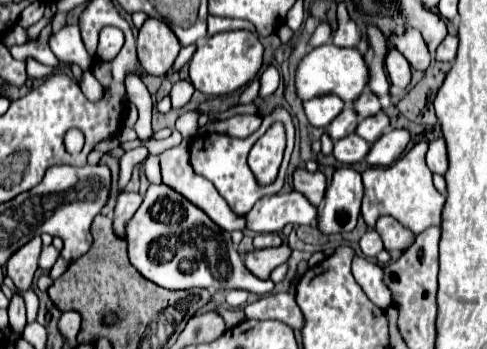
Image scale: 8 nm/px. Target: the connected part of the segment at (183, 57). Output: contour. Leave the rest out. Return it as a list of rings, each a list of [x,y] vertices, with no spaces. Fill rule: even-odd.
[[[184,47],[180,53],[178,53],[178,57],[176,57],[176,61],[174,61],[174,65],[172,65],[172,69],[166,73],[166,75],[172,75],[172,73],[176,73],[176,71],[180,71],[188,61],[190,61],[190,57],[194,55],[194,49],[196,47]]]

